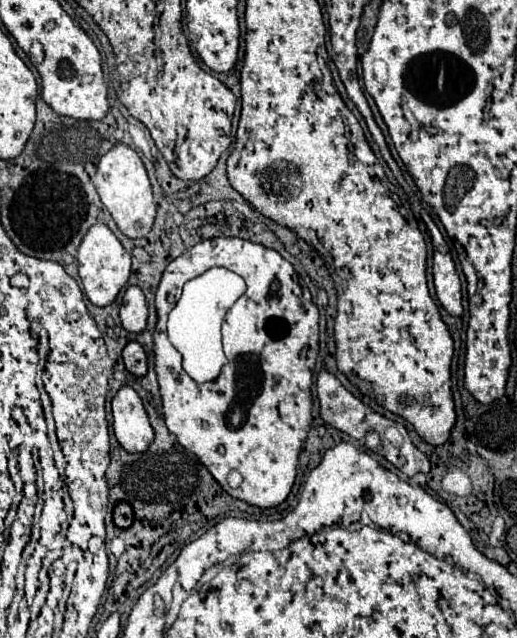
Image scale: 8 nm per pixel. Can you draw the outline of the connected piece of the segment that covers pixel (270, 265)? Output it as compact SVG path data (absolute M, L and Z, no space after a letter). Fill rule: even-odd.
M219 237L219 239L205 239L199 241L195 247L187 249L183 255L173 259L159 283L157 289L157 329L153 333L153 351L155 351L155 373L159 387L161 387L161 401L163 403L163 417L169 431L177 437L177 441L193 451L199 461L209 469L215 481L233 497L247 501L249 505L267 509L281 505L297 475L297 459L301 447L307 439L309 425L311 425L311 403L315 361L319 351L319 311L311 301L311 293L305 291L295 281L293 265L283 259L277 251L267 249L259 243L251 243L239 237ZM211 267L225 267L233 273L241 275L247 283L247 291L243 297L229 309L223 323L223 343L225 355L229 357L227 365L223 367L221 375L207 385L197 385L181 367L181 353L171 345L167 339L165 323L167 313L173 309L175 303L167 301L167 295L181 295L181 287L205 273ZM237 469L243 475L243 483L239 489L231 489L227 485L227 473Z

